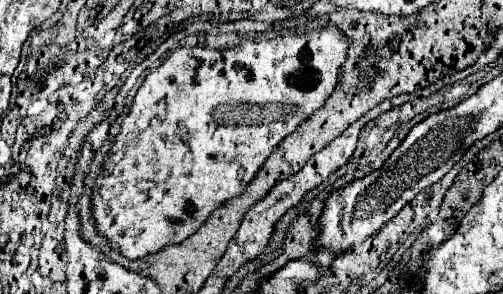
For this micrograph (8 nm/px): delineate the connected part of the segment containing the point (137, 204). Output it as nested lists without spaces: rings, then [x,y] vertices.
[[[249,18],[231,23],[188,24],[138,64],[150,66],[151,61],[161,59],[182,37],[190,34],[231,32],[246,35],[239,45],[229,45],[225,49],[179,47],[153,69],[139,87],[133,105],[113,139],[113,149],[103,161],[103,171],[95,181],[91,195],[93,219],[101,237],[107,239],[111,247],[117,247],[123,257],[141,259],[191,237],[219,205],[239,197],[279,143],[331,97],[339,83],[339,75],[343,73],[341,67],[347,59],[351,39],[335,25],[305,33],[285,33],[275,39],[255,39],[272,29],[270,24]]]

